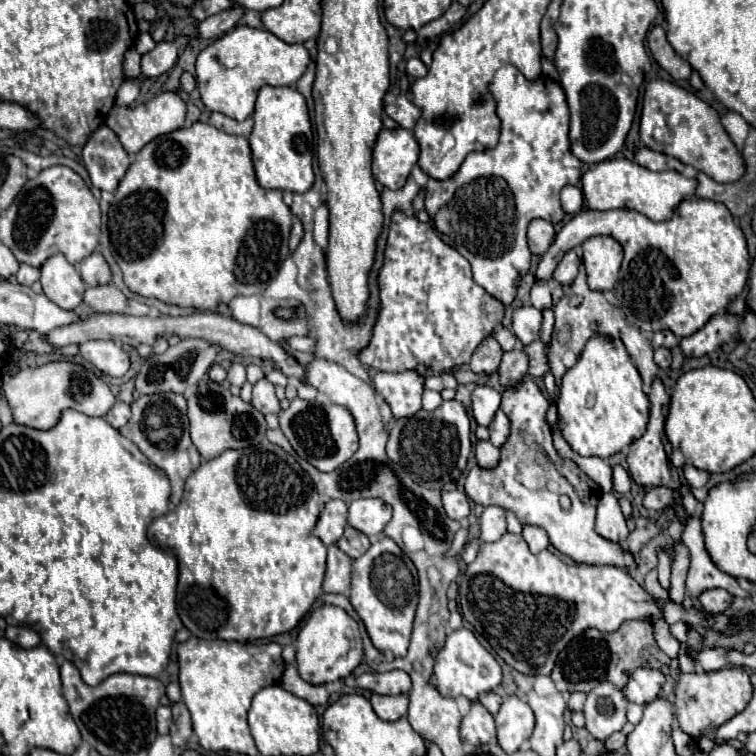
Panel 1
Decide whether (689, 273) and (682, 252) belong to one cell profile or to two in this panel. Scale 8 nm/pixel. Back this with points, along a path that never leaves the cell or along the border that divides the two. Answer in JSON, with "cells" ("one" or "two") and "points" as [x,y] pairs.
{"cells":"one","points":[[681,263]]}

